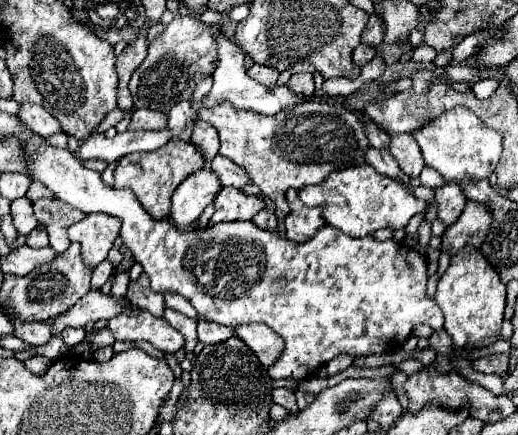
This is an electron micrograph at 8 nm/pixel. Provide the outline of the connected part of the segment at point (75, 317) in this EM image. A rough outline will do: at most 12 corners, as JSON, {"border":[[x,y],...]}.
{"border":[[90,290],[52,320],[52,336],[64,328],[110,320],[128,310],[126,298]]}

